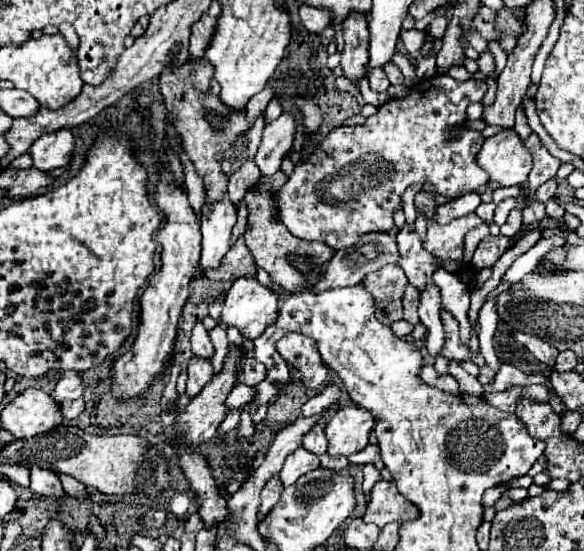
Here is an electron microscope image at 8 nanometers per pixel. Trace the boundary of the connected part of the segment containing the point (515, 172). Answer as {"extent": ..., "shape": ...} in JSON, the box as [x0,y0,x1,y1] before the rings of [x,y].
{"extent":[477,128,533,186],"shape":[[[513,128],[499,130],[487,138],[477,162],[489,174],[489,178],[501,186],[525,184],[533,168],[533,156]]]}

